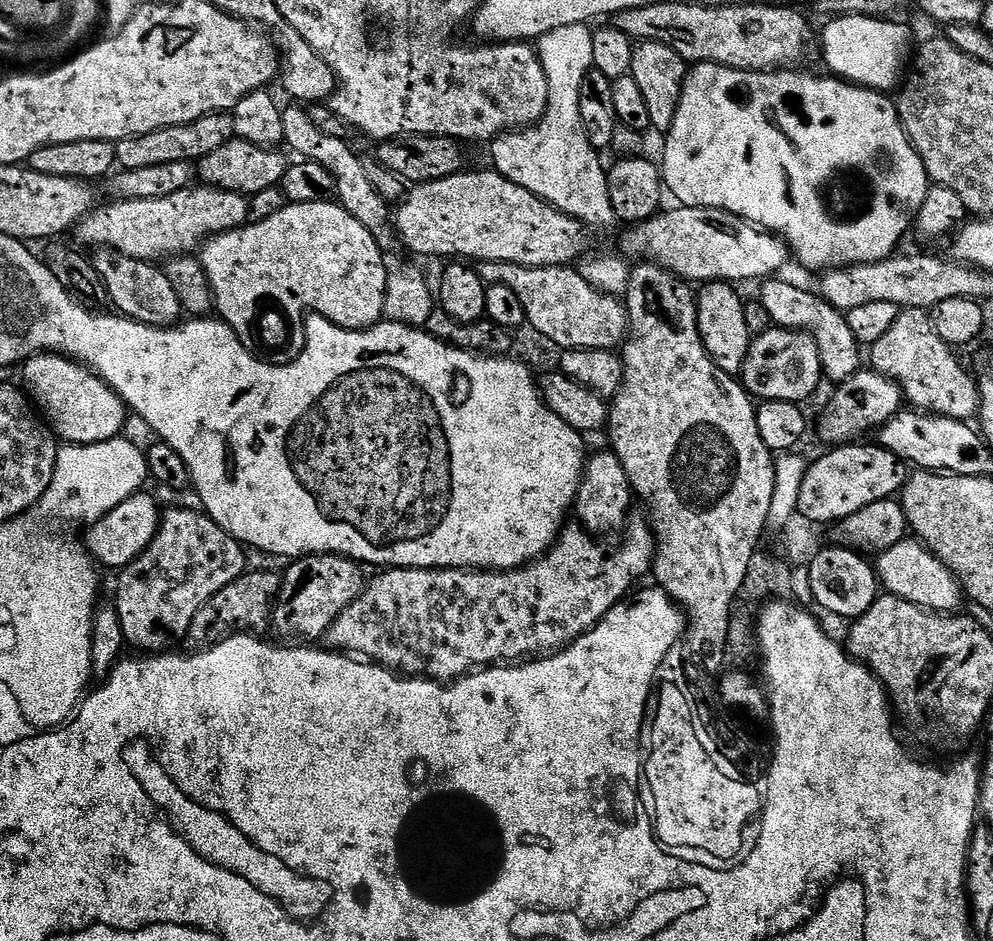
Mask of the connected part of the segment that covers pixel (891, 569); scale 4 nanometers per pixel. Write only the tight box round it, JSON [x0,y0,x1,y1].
[874,538,962,614]

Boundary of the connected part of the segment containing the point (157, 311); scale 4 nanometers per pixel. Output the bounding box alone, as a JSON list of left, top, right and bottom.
[90,246,182,326]

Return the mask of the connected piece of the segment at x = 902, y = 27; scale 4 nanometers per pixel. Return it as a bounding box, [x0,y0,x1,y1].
[824,16,914,93]

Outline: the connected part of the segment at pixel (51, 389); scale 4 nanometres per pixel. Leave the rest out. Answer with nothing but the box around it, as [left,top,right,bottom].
[22,354,124,445]

